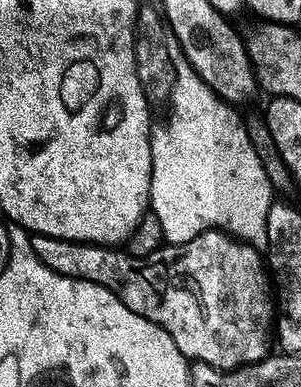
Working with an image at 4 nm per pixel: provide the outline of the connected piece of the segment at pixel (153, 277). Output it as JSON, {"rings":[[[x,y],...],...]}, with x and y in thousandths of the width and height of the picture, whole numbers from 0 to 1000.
{"rings":[[[738,594],[681,597],[674,605],[648,610],[631,628],[611,633],[538,636],[535,646],[518,649],[515,654],[502,654],[485,669],[465,669],[462,664],[449,664],[445,659],[429,656],[425,646],[392,643],[385,636],[375,633],[326,633],[319,628],[252,628],[249,623],[236,623],[233,618],[156,612],[153,607],[126,607],[120,602],[100,605],[96,620],[103,623],[103,643],[116,643],[116,664],[130,664],[130,674],[143,674],[143,685],[156,685],[156,695],[169,695],[173,700],[179,700],[183,705],[196,705],[209,716],[286,721],[289,726],[302,726],[306,731],[326,731],[329,736],[342,736],[355,747],[369,747],[375,770],[392,773],[409,793],[435,798],[435,809],[462,809],[462,819],[488,819],[488,829],[502,829],[505,835],[525,835],[525,840],[532,840],[538,850],[545,850],[548,858],[555,858],[555,863],[568,871],[568,881],[581,886],[581,891],[595,902],[595,912],[615,917],[615,925],[631,933],[684,938],[688,943],[701,943],[704,948],[721,948],[731,959],[771,959],[777,948],[814,948],[824,938],[860,938],[870,928],[880,925],[884,917],[897,915],[900,897],[894,897],[894,876],[900,886],[900,868],[910,863],[914,855],[914,752],[910,744],[900,739],[897,713],[887,708],[884,672],[874,667],[870,651],[857,646],[857,641],[841,638],[827,628],[801,625],[797,618],[771,615]]]}

